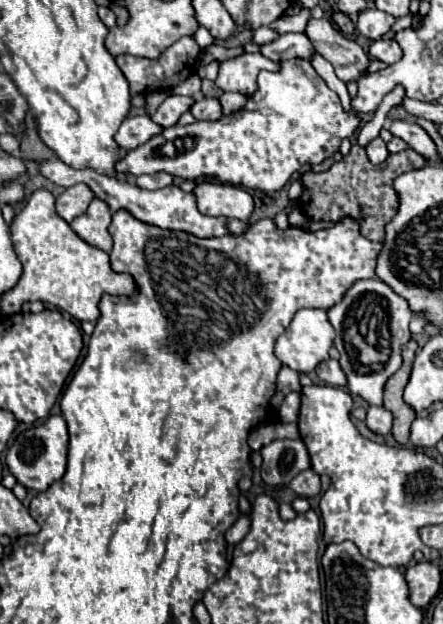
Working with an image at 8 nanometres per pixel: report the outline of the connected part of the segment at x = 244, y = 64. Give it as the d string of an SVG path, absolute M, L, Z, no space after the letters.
M245 53L235 59L223 61L215 83L223 91L239 91L243 95L251 95L257 91L257 75L263 69L277 71L279 63L267 59L259 53Z

